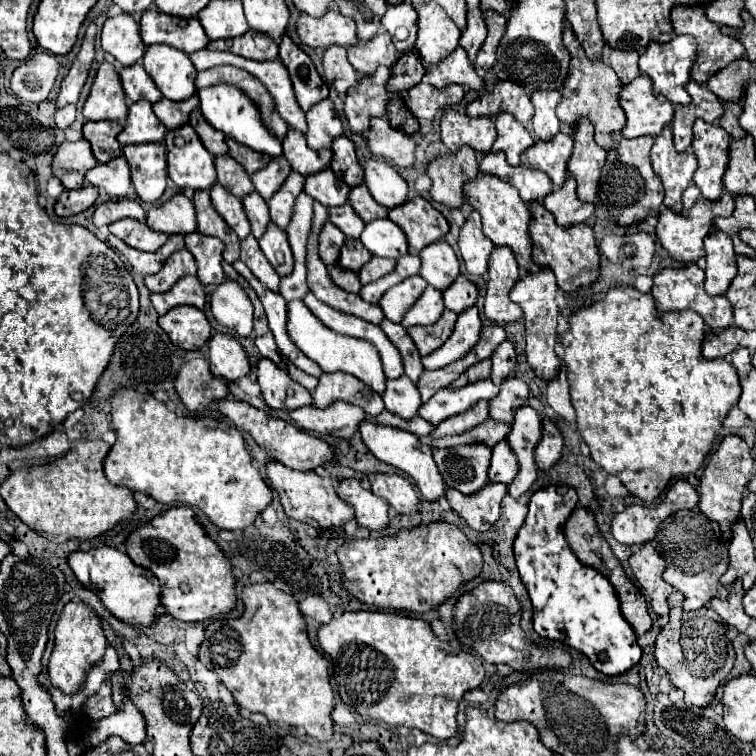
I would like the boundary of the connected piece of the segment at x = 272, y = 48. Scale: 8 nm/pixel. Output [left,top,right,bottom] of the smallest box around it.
[227,28,277,60]

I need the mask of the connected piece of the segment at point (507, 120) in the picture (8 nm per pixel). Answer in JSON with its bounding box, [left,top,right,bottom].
[491,114,535,166]

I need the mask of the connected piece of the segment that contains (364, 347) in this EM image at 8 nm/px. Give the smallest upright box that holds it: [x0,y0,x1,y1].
[287,300,387,394]

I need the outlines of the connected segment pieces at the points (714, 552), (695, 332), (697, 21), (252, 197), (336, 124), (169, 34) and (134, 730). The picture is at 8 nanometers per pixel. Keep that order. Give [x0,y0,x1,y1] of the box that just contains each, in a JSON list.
[[653,510,729,612],[563,286,741,504],[671,6,745,84],[243,192,269,238],[305,98,343,150],[141,10,209,54],[89,700,145,746]]

